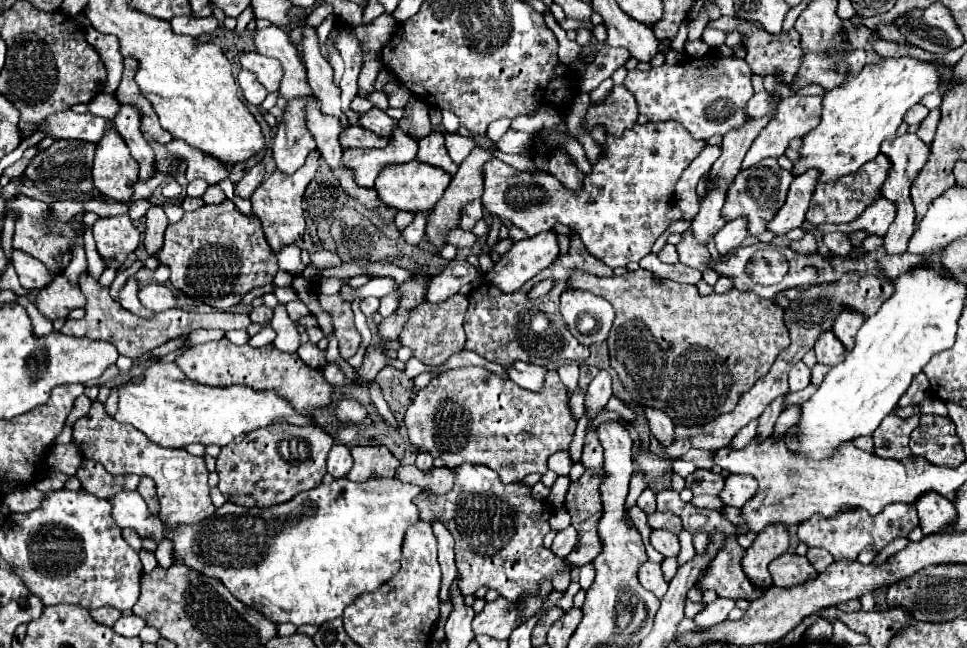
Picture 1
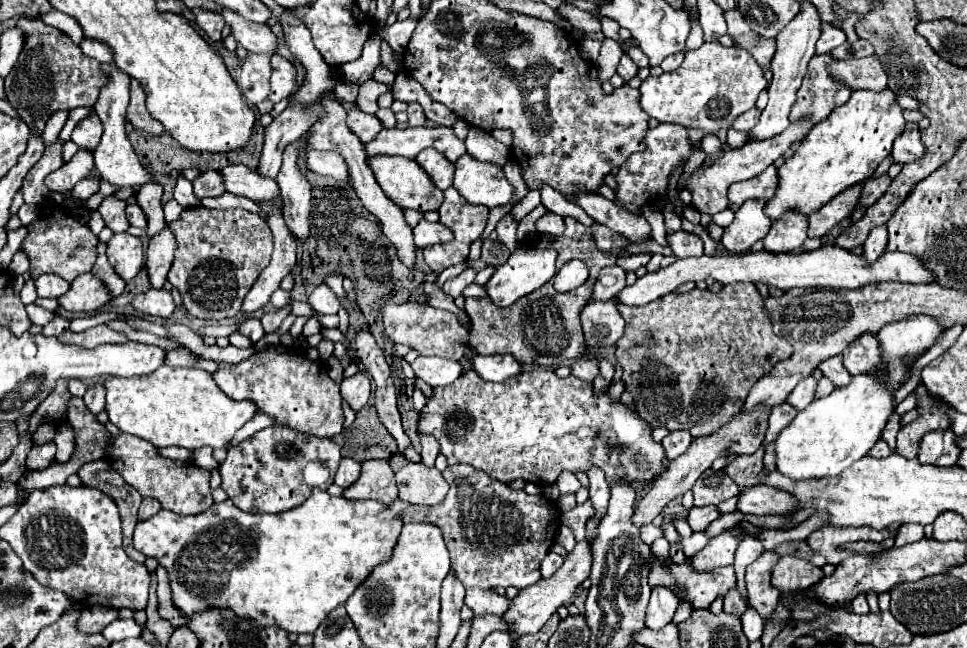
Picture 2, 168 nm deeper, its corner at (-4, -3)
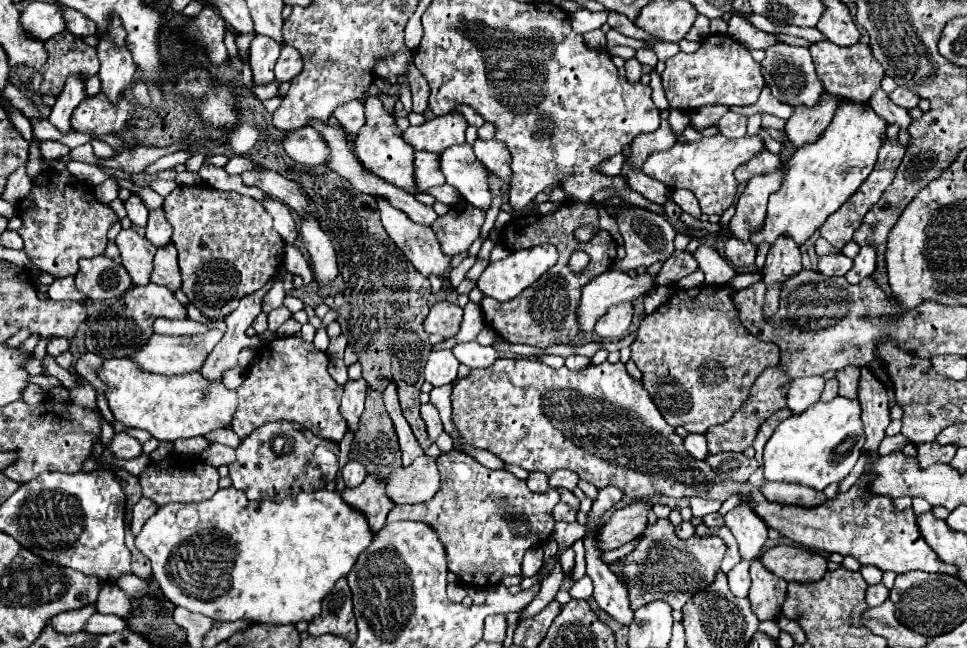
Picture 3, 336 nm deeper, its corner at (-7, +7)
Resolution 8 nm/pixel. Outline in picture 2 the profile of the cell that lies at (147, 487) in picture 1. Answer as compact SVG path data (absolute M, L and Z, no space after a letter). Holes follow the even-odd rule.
M144 497L142 505L140 505L140 511L138 511L138 519L148 519L148 517L156 515L158 511L160 511L160 503L152 497Z

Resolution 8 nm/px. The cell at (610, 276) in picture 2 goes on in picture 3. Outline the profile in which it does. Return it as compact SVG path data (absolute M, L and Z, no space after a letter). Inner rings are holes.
M619 207L619 217L617 217L617 225L619 225L619 231L623 235L624 247L626 251L626 257L623 261L617 261L613 267L619 269L619 271L633 271L637 267L651 267L653 263L661 261L665 263L673 251L675 251L675 245L673 245L673 239L677 235L675 227L663 217L663 215L657 215L657 213L651 213L647 209L639 209L639 207Z

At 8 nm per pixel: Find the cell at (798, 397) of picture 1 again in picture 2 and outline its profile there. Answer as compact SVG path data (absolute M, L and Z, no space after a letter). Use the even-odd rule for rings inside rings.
M782 403L782 405L774 407L772 413L770 413L770 421L768 421L770 425L768 425L768 431L766 431L766 437L764 437L764 445L772 443L780 435L780 431L784 427L788 427L788 423L796 417L796 413L798 413L798 409L790 407L790 403Z

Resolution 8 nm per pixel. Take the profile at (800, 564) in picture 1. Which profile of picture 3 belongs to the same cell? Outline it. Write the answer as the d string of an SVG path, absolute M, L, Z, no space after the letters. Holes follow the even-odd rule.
M777 545L767 549L761 555L761 563L777 577L797 583L815 583L827 571L827 559L823 555L793 545Z

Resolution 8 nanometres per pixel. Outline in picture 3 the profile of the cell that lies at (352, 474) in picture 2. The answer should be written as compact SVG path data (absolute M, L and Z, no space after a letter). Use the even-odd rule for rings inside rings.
M349 461L345 467L343 467L343 481L345 481L345 487L357 487L361 485L361 481L365 481L367 477L367 471L361 463L357 461Z

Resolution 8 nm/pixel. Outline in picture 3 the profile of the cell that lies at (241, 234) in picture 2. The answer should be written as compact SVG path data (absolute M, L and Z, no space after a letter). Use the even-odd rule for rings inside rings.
M177 185L163 203L165 219L173 227L173 245L179 253L179 269L183 275L183 293L187 299L209 319L223 319L233 313L241 301L241 297L263 289L269 279L277 275L285 257L285 243L281 235L273 229L273 219L267 209L239 193L219 191L209 185Z

